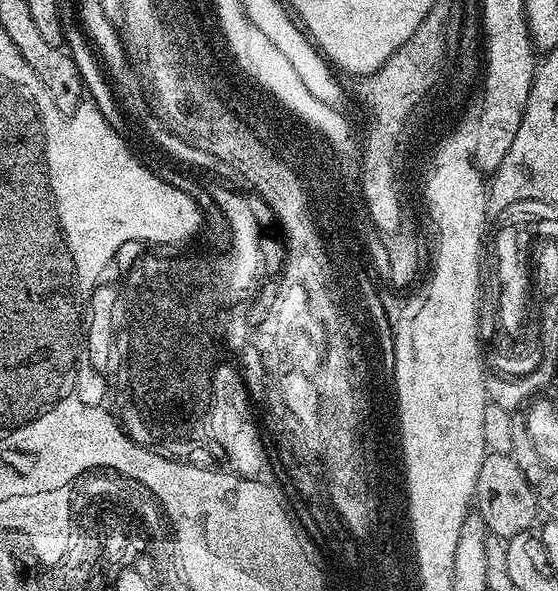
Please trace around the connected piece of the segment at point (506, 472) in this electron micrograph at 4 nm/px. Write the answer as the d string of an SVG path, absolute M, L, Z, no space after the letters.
M502 453L485 454L482 469L478 469L474 511L491 534L510 540L518 533L529 530L536 519L536 499L538 503L537 488L526 481L522 469L518 469L518 461Z

